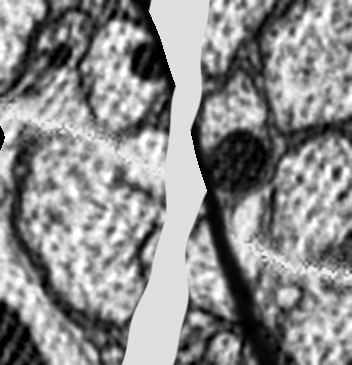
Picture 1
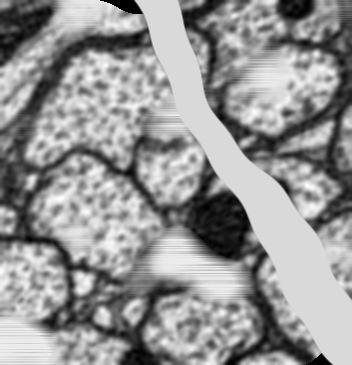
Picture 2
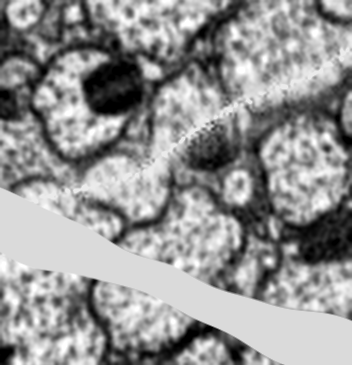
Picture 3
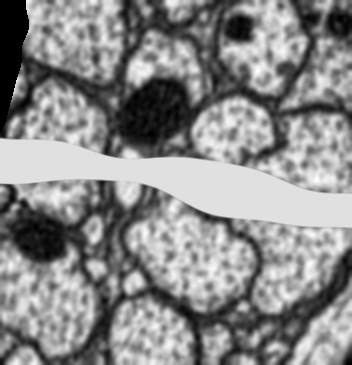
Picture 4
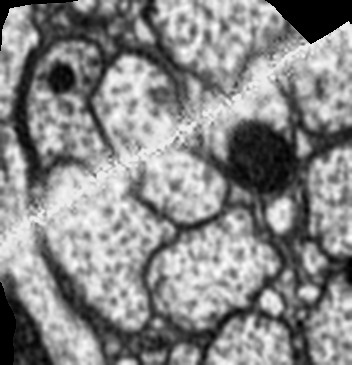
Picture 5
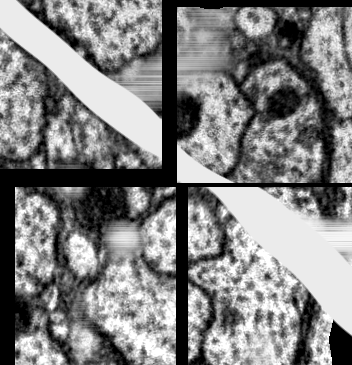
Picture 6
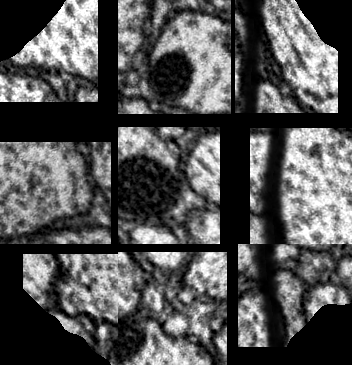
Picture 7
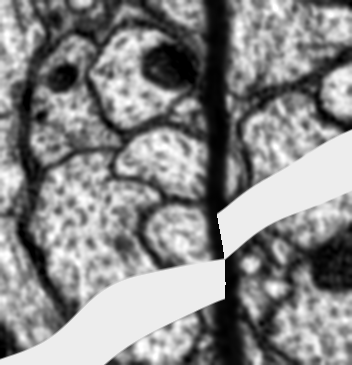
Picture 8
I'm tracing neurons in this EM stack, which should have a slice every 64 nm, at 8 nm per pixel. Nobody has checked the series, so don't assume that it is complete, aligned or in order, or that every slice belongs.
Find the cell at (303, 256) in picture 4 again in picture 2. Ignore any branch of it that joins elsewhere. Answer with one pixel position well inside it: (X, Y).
(103, 98)

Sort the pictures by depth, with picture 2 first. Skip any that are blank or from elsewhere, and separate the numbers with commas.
2, 5, 4, 1, 7, 8, 6, 3

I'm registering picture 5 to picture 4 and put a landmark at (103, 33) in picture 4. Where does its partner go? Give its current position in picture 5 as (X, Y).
(313, 77)

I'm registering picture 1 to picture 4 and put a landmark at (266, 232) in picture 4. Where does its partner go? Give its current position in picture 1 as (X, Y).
(133, 227)

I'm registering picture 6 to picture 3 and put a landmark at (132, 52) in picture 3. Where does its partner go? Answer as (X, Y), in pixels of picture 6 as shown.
(144, 57)

